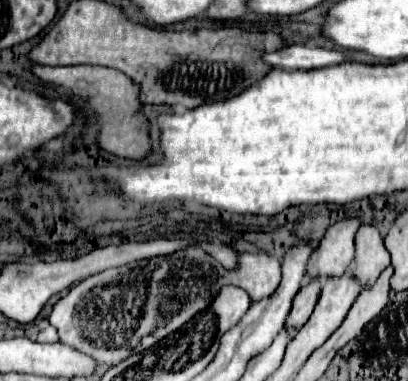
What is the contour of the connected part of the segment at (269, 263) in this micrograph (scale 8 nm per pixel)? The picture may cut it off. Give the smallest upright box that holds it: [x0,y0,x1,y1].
[49,246,281,364]

